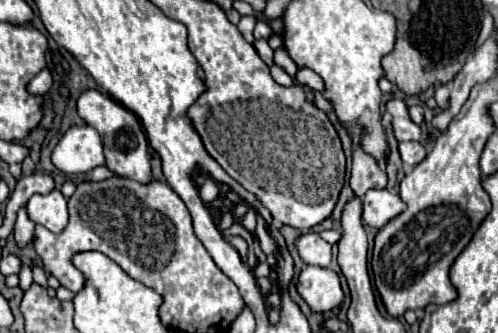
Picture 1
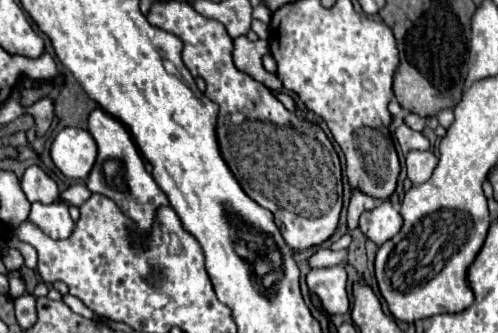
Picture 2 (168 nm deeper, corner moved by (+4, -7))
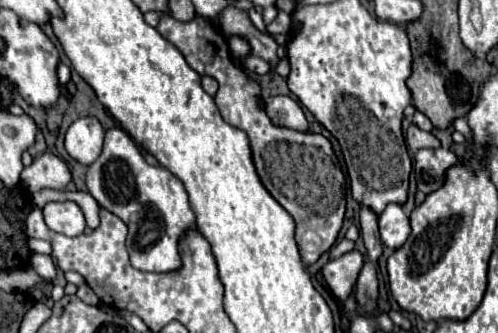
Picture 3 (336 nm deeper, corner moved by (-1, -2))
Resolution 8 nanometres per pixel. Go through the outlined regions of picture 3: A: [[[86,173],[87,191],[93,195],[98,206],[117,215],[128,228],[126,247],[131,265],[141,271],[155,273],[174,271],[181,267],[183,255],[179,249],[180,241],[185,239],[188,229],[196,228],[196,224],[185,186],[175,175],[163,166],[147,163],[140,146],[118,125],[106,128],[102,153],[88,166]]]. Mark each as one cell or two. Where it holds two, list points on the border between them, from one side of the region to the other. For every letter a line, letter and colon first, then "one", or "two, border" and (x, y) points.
A: one

